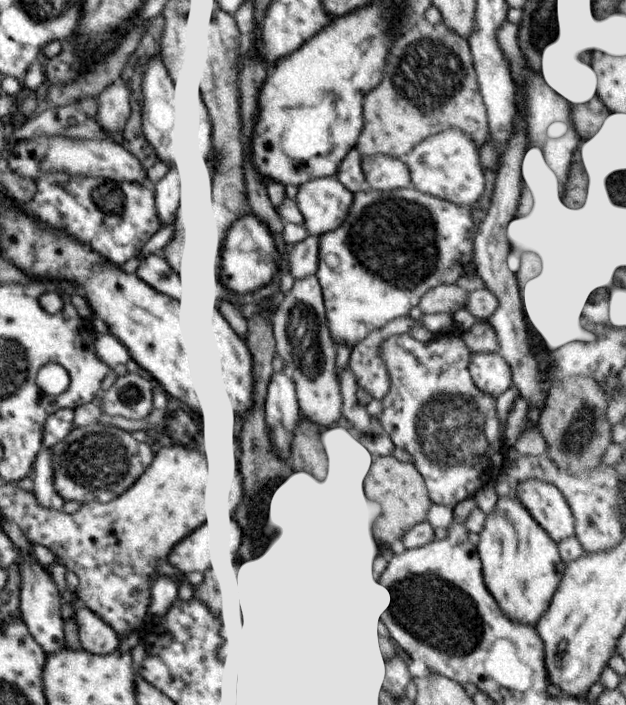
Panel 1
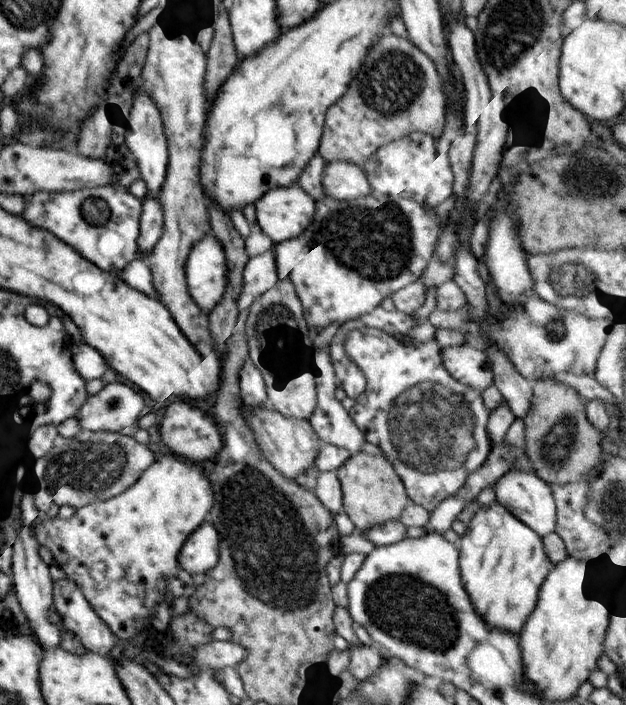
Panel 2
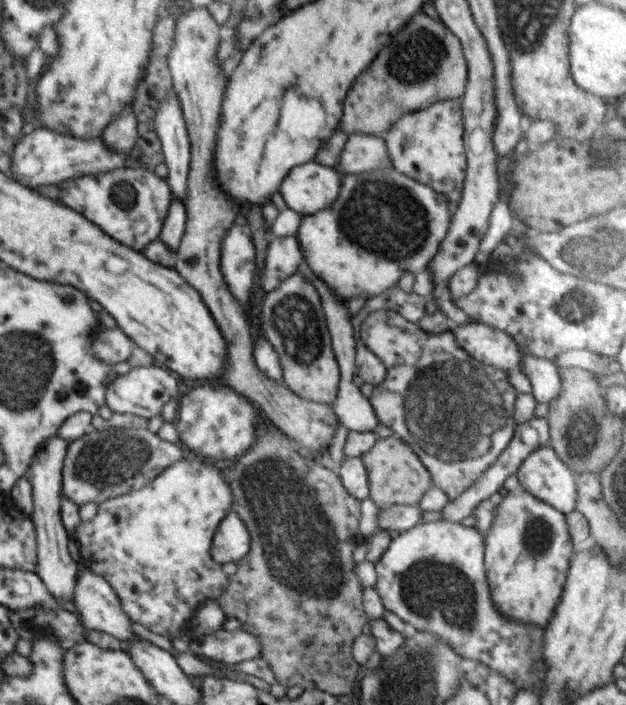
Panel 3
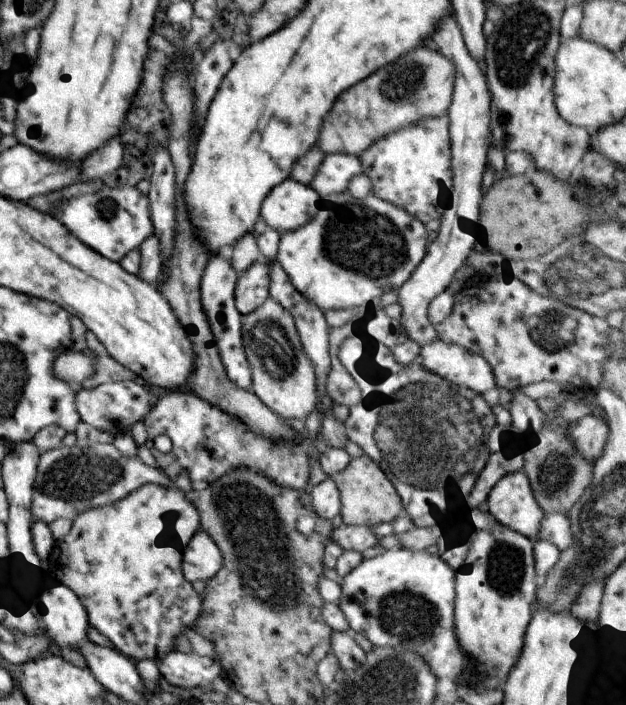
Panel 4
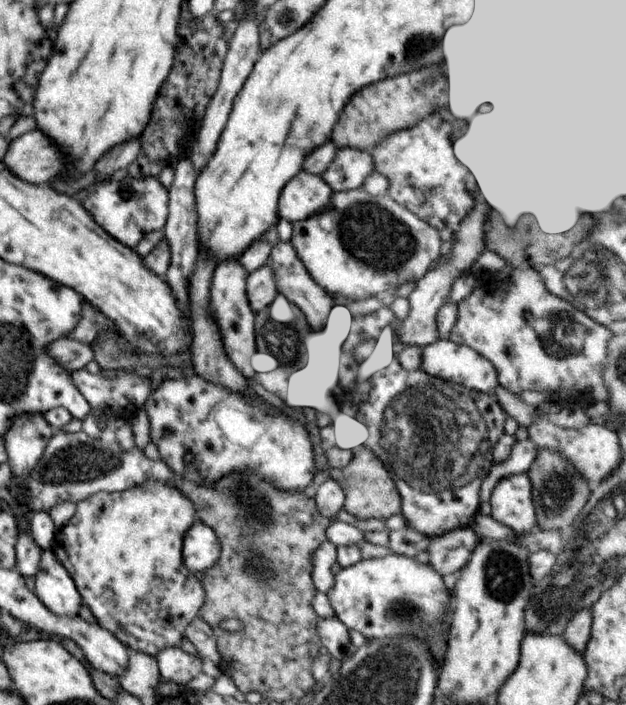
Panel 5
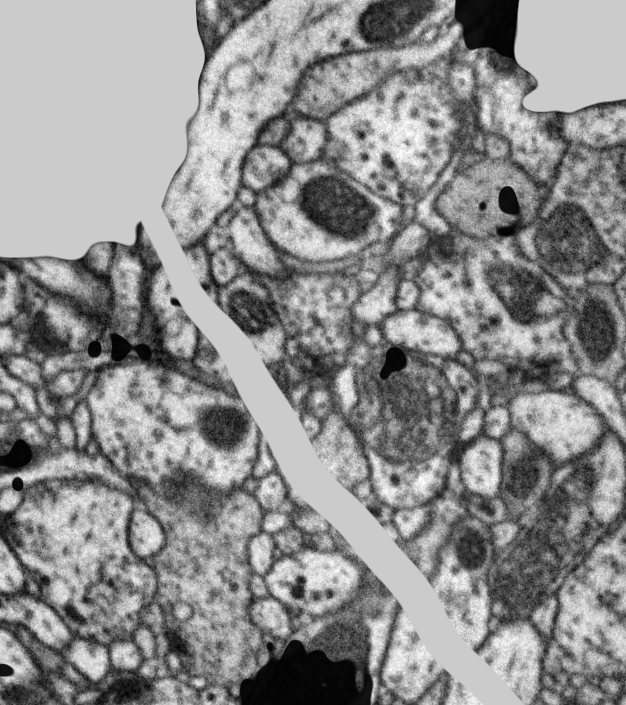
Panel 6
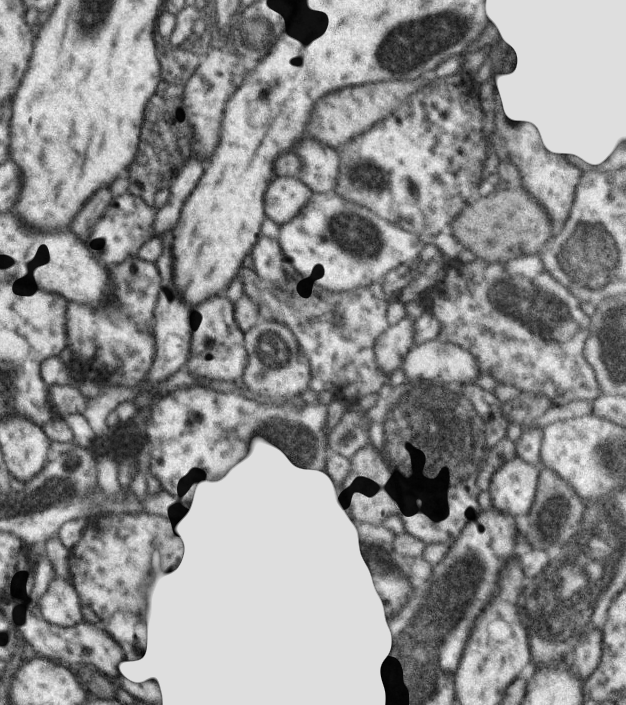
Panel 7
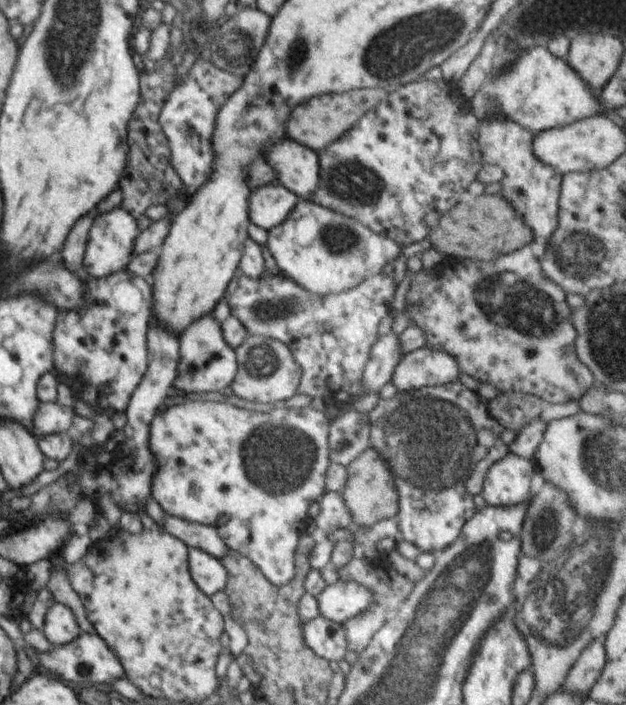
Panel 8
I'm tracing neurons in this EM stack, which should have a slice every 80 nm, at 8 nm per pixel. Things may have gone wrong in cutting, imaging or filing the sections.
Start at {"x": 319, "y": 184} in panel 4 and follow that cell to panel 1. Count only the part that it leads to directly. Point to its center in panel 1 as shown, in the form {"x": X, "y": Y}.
{"x": 386, "y": 174}

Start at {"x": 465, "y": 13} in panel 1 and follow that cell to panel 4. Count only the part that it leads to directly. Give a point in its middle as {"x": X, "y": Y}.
{"x": 470, "y": 113}

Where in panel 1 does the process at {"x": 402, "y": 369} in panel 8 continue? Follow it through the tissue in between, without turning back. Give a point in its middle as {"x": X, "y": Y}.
{"x": 492, "y": 376}

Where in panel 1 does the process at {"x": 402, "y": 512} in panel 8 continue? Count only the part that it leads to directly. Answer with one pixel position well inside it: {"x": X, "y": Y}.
{"x": 456, "y": 442}

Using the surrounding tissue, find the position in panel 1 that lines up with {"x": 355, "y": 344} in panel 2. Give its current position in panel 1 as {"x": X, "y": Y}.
{"x": 380, "y": 346}

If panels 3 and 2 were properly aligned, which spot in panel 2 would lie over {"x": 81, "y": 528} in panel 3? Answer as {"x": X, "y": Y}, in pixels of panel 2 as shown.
{"x": 56, "y": 534}

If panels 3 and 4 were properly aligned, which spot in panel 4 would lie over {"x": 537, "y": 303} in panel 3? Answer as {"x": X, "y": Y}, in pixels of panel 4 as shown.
{"x": 513, "y": 329}

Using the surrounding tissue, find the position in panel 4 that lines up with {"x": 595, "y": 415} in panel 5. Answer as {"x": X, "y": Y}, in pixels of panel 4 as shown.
{"x": 590, "y": 406}

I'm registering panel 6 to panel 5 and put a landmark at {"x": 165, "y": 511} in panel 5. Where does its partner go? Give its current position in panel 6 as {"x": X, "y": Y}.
{"x": 107, "y": 497}

